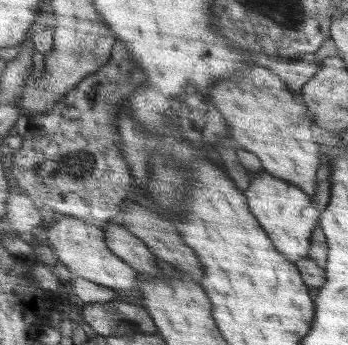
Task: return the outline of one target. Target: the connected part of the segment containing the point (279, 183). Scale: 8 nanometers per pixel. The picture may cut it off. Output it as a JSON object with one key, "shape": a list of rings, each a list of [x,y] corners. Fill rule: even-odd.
{"shape":[[[265,170],[259,176],[253,176],[245,189],[249,210],[269,235],[274,247],[291,262],[308,256],[310,236],[319,223],[320,212],[305,193],[286,180],[273,178]]]}

